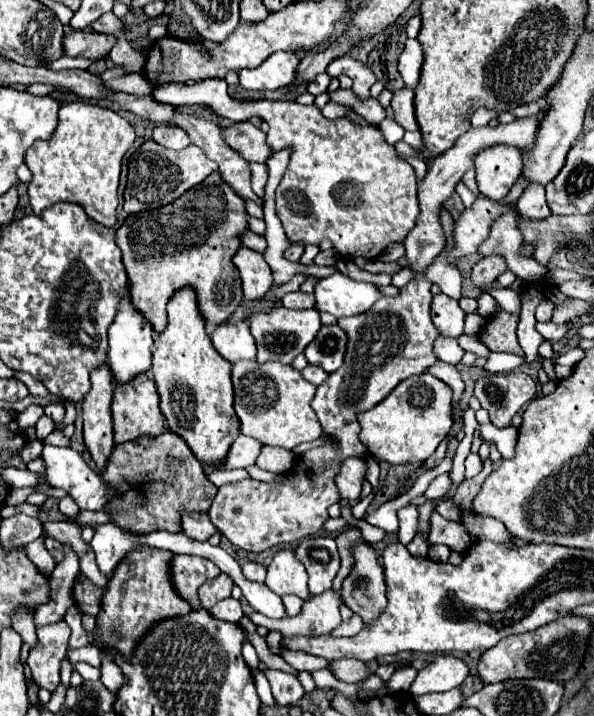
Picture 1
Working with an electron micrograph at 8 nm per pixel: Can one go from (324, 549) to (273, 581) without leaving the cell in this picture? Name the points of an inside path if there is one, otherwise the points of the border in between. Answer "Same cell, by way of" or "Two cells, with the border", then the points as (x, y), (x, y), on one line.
Two cells, with the border (295, 546), (296, 557), (305, 565), (305, 570), (308, 574), (308, 589), (310, 596)

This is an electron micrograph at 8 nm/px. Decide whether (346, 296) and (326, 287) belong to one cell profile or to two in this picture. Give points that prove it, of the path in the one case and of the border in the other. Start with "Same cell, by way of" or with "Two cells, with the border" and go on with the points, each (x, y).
Same cell, by way of (341, 294)

